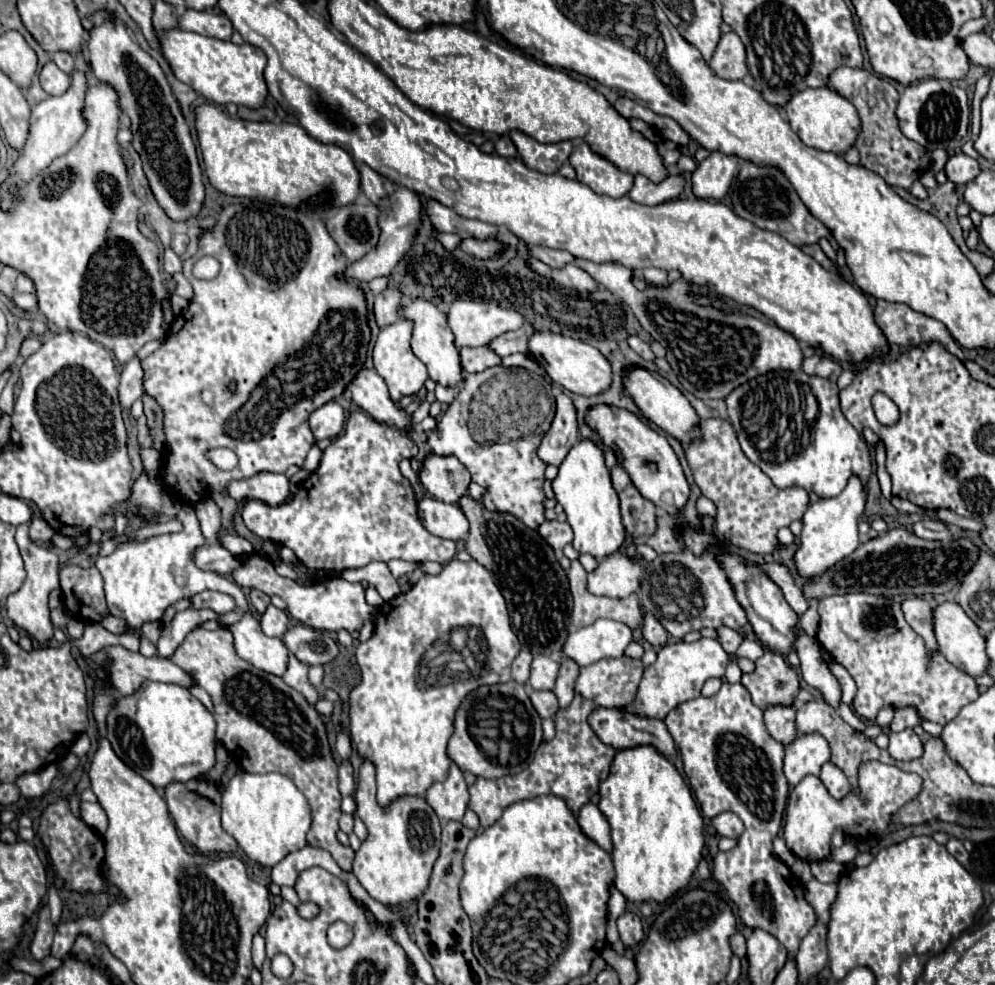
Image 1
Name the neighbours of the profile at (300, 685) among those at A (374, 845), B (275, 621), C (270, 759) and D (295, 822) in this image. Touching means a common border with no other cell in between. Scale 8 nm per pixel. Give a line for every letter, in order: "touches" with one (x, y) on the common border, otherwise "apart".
A: apart
B: apart
C: touches (296, 690)
D: apart

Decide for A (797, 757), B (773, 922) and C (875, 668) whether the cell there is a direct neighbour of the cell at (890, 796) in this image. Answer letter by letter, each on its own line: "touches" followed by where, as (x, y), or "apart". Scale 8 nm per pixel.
A: touches (805, 776)
B: touches (784, 810)
C: apart

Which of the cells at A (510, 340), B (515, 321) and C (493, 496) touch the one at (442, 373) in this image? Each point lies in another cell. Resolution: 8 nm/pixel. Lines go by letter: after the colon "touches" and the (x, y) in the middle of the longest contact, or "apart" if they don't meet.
A: apart
B: touches (452, 331)
C: touches (462, 382)

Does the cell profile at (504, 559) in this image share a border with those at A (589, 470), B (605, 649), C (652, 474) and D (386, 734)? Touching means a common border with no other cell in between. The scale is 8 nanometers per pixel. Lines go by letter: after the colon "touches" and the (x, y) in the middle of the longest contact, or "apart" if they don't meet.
A: apart
B: touches (564, 642)
C: apart
D: touches (503, 598)

